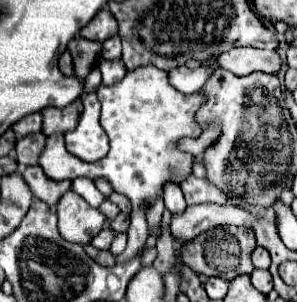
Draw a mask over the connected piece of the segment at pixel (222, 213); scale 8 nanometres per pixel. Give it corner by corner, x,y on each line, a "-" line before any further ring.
205,203
205,205
195,205
187,207
183,215
175,215
169,221
169,231
171,237
177,243
187,243
195,239
199,233
217,227
217,225
243,225
251,227
253,225
253,215
231,205
215,205
215,203

